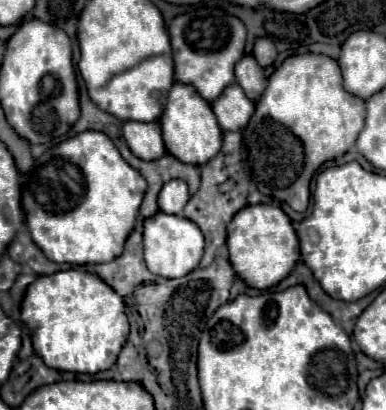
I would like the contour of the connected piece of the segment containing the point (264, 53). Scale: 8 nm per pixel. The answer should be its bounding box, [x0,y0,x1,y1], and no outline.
[253,38,277,66]

